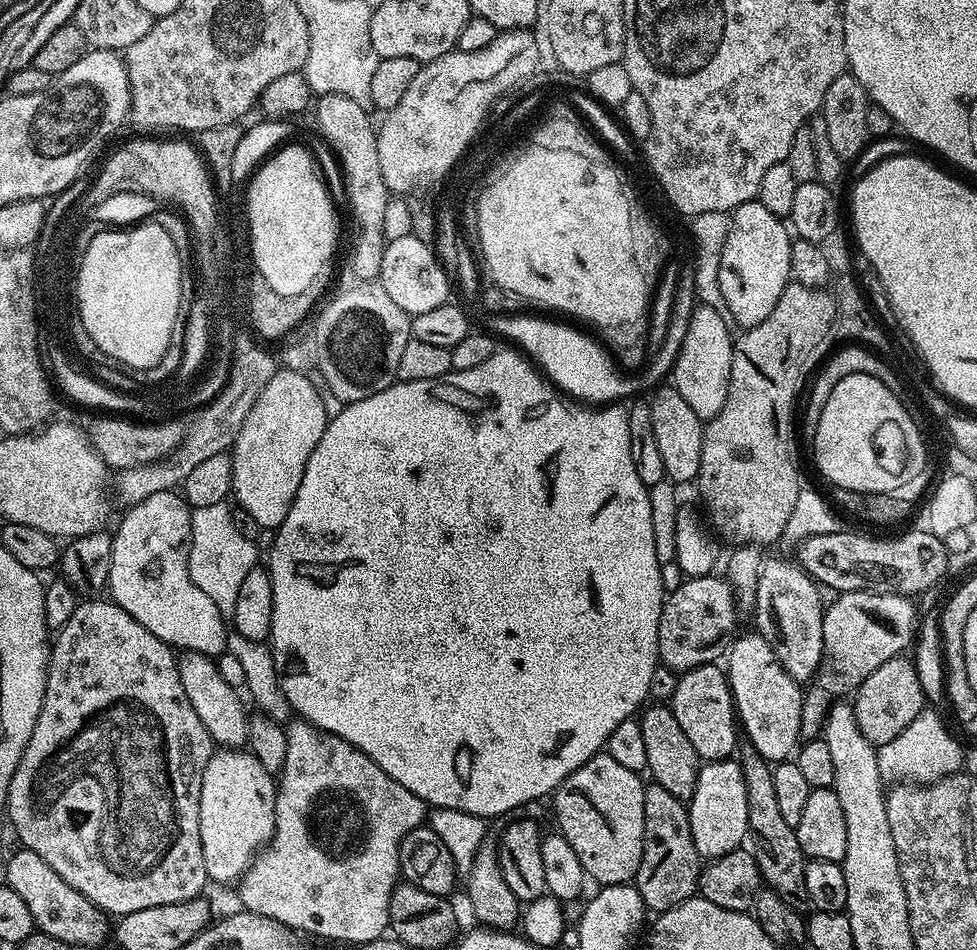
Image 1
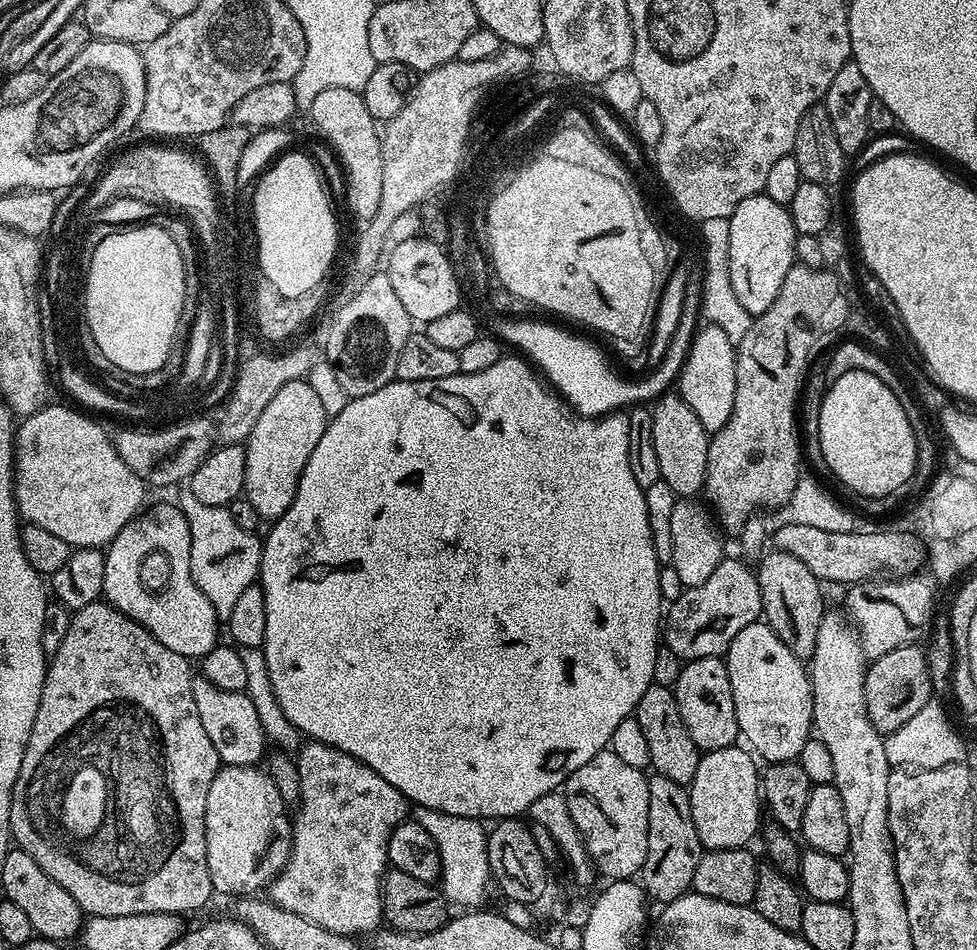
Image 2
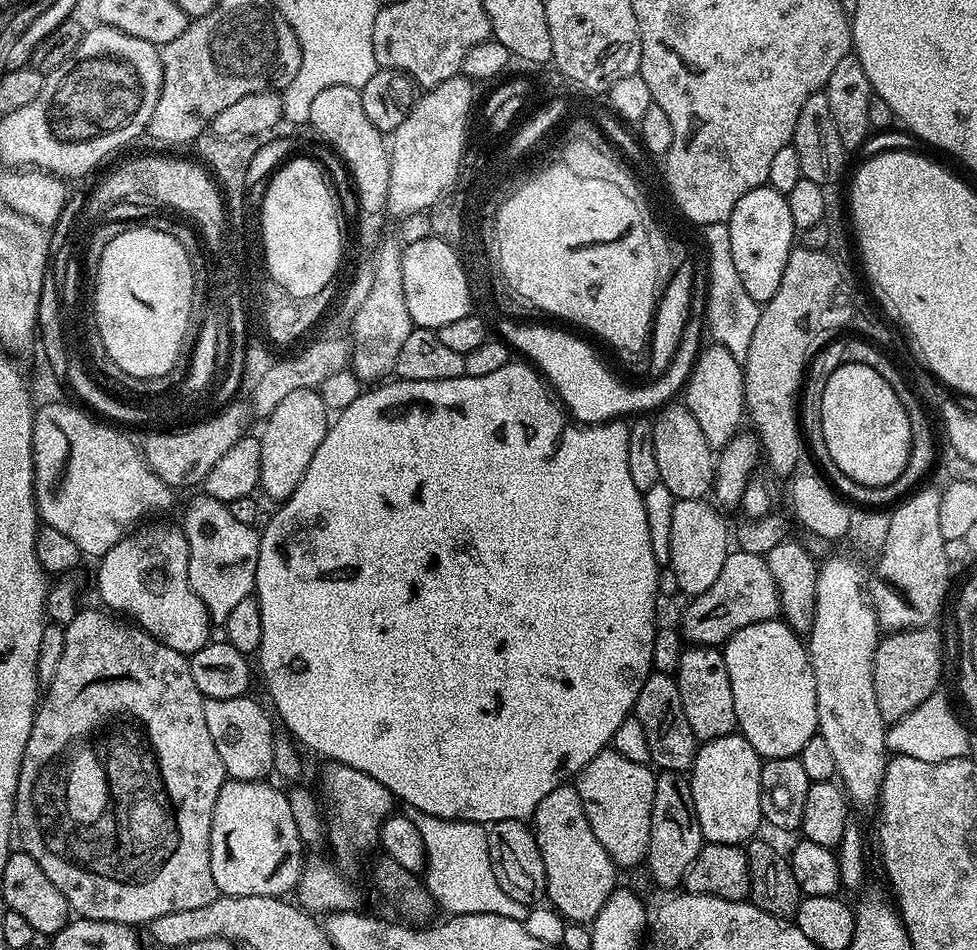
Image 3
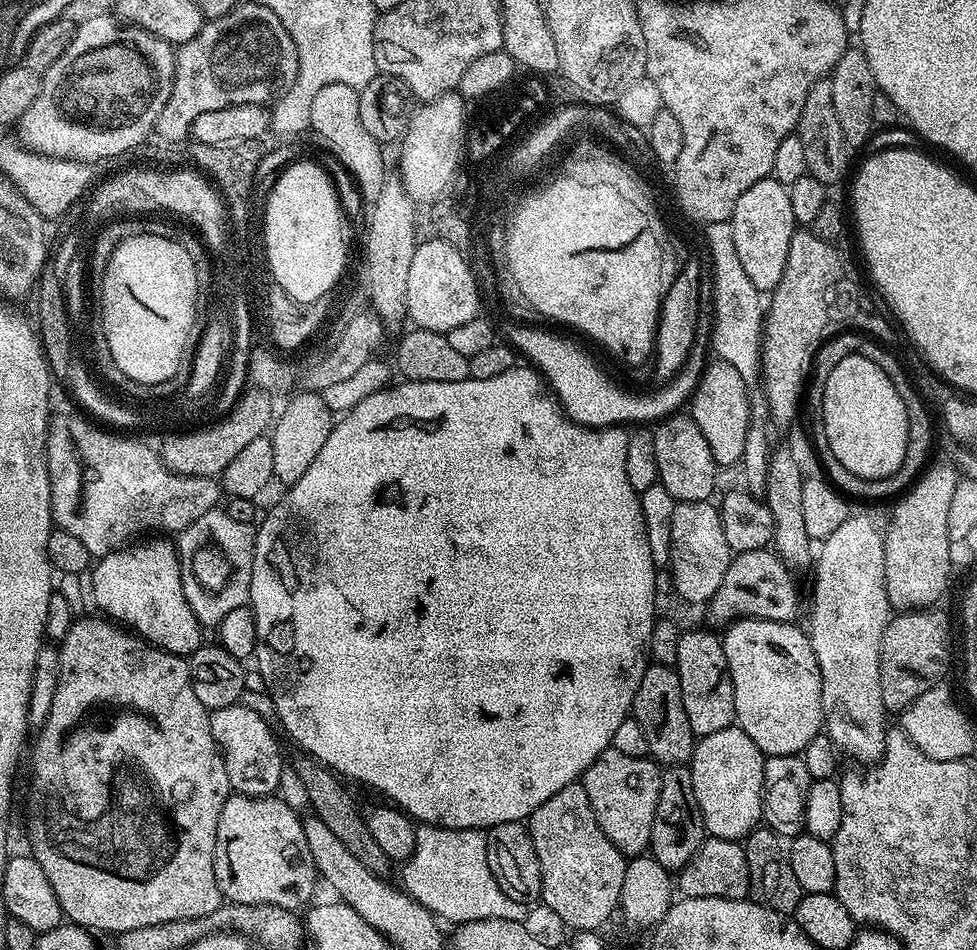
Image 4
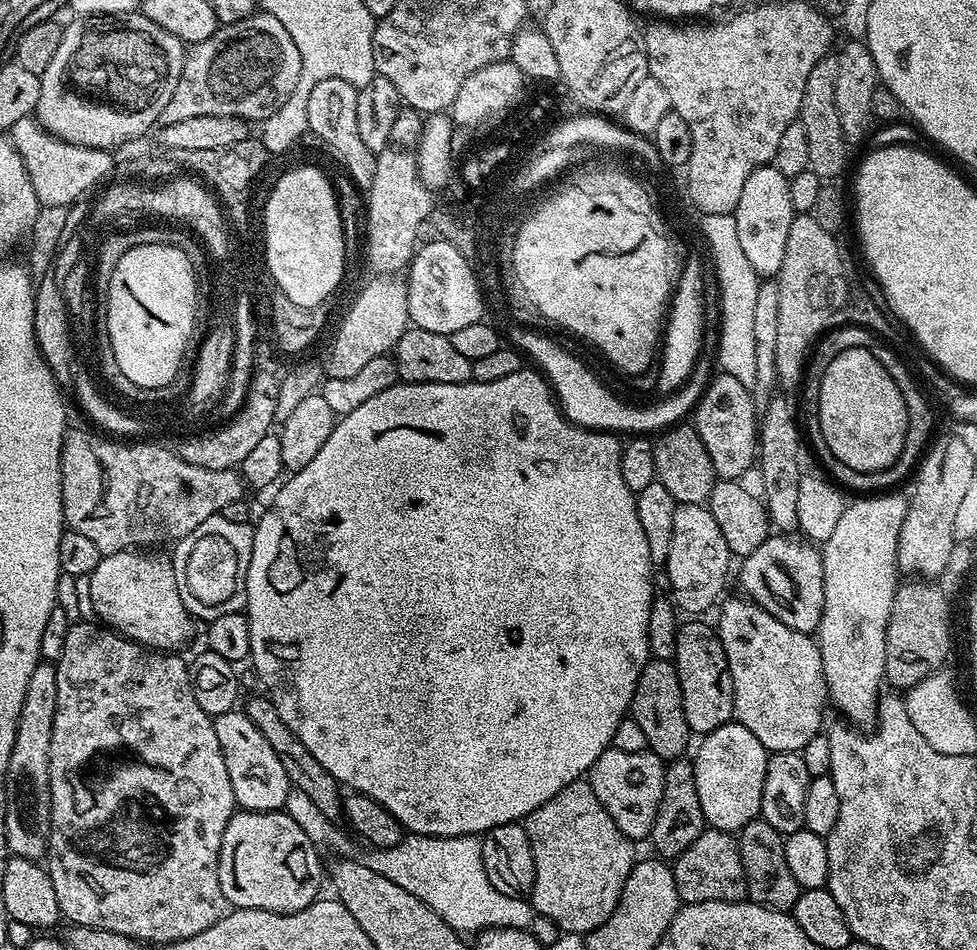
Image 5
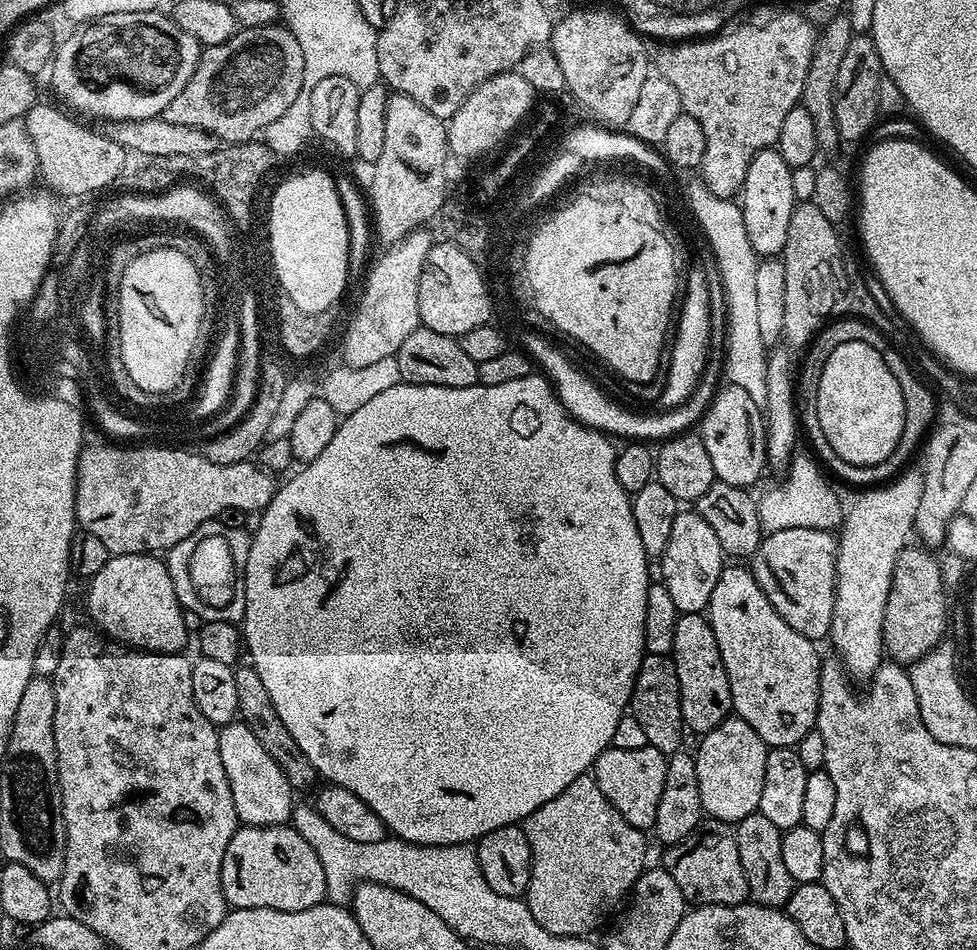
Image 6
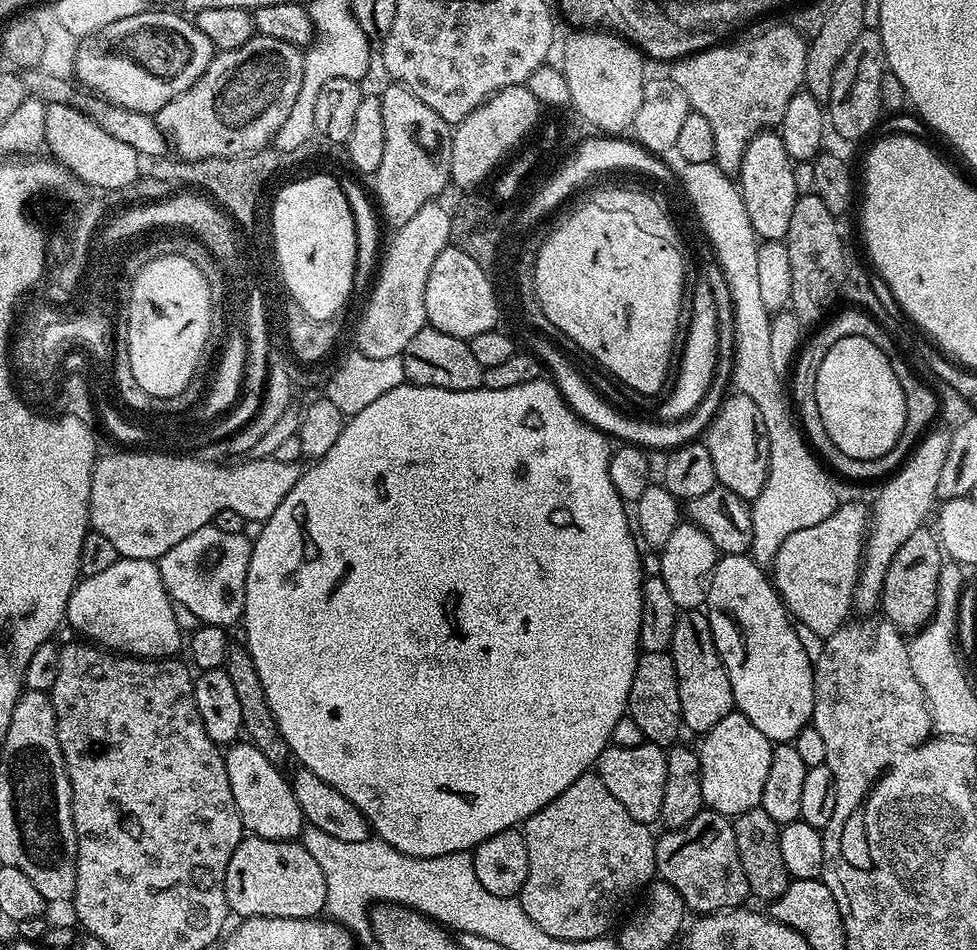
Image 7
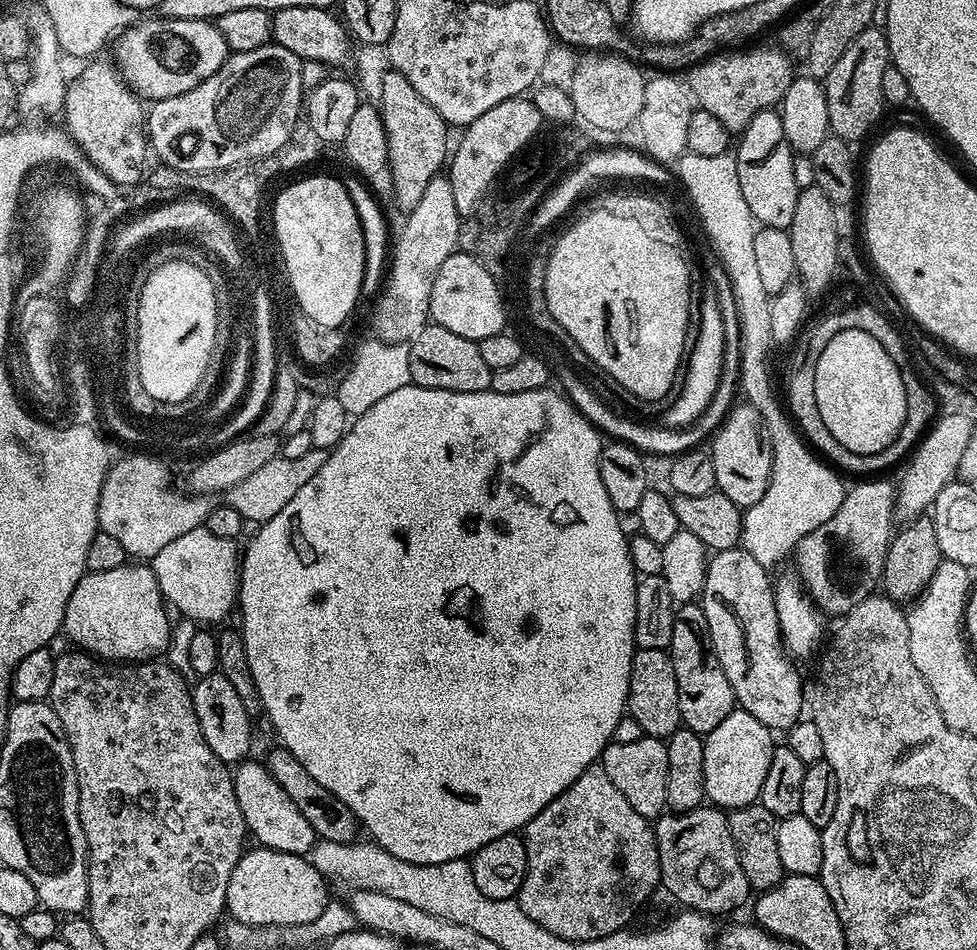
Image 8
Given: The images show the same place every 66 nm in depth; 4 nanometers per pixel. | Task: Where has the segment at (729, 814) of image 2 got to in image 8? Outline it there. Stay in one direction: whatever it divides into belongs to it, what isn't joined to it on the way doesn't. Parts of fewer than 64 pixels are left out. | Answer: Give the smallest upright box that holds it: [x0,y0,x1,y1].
[704,707,774,810]

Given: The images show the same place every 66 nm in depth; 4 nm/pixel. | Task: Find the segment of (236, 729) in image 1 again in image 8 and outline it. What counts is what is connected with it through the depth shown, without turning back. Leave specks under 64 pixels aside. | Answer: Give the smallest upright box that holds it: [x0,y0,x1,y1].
[232,759,318,856]

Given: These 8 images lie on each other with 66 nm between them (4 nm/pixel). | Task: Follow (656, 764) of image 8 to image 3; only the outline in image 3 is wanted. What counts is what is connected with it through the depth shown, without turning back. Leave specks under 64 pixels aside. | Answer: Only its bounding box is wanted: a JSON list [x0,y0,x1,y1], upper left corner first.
[574,750,657,869]

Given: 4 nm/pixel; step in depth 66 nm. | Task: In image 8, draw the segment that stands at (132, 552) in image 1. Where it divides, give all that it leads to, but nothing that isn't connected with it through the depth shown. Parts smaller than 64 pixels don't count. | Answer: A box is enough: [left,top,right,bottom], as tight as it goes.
[63,562,173,662]

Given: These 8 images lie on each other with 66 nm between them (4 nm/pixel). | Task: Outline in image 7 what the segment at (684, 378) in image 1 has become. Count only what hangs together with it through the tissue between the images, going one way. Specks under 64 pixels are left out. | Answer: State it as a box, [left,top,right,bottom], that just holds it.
[702,391,768,502]

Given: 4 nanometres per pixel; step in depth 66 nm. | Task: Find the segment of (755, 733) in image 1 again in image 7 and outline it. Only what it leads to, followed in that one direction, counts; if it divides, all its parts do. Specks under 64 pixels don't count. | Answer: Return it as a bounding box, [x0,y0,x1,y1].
[706,555,814,742]

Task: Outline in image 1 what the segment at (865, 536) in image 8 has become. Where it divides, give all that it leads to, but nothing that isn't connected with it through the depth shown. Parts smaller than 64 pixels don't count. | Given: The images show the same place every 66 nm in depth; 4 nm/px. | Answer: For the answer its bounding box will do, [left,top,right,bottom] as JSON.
[658,575,737,674]

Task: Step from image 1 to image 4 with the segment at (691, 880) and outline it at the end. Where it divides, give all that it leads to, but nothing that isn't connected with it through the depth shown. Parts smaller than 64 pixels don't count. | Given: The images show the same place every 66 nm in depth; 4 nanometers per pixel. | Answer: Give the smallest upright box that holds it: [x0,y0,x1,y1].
[650,766,706,870]

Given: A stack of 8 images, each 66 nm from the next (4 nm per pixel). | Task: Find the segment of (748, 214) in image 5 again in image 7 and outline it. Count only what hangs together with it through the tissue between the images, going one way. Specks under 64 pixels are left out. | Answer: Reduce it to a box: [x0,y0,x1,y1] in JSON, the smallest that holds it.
[738,131,798,241]

